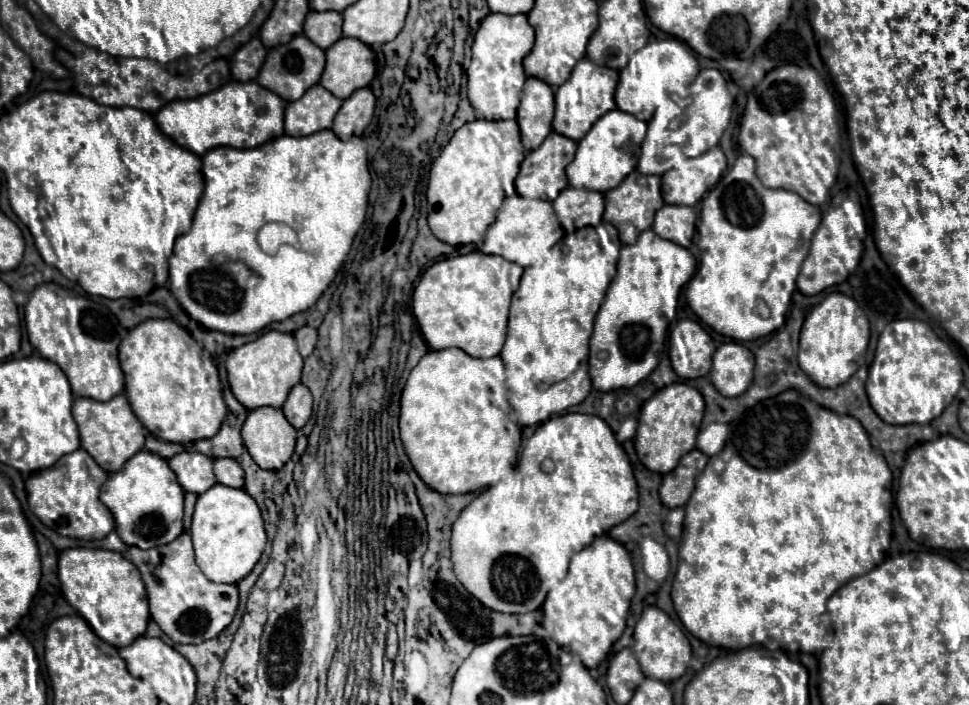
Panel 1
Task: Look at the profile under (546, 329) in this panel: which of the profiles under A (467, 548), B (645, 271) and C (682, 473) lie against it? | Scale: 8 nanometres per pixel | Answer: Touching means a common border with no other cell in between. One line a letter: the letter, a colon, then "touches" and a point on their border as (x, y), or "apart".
A: touches (551, 417)
B: touches (596, 315)
C: apart

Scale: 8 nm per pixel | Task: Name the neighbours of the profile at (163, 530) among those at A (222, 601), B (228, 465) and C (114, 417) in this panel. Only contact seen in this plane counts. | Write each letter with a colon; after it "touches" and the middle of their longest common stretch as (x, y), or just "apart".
A: touches (156, 546)
B: apart
C: touches (125, 462)

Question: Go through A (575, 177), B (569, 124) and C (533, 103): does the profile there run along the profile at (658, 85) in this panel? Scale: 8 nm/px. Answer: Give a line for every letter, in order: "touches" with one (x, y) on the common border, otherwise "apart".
A: touches (630, 114)
B: touches (615, 90)
C: apart

